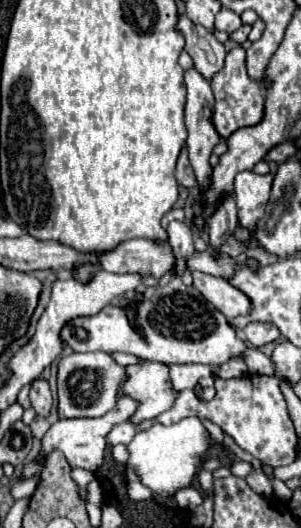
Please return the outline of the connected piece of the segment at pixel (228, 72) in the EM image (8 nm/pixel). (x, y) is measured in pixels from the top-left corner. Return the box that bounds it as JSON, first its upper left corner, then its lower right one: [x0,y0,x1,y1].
[211,46,265,138]

